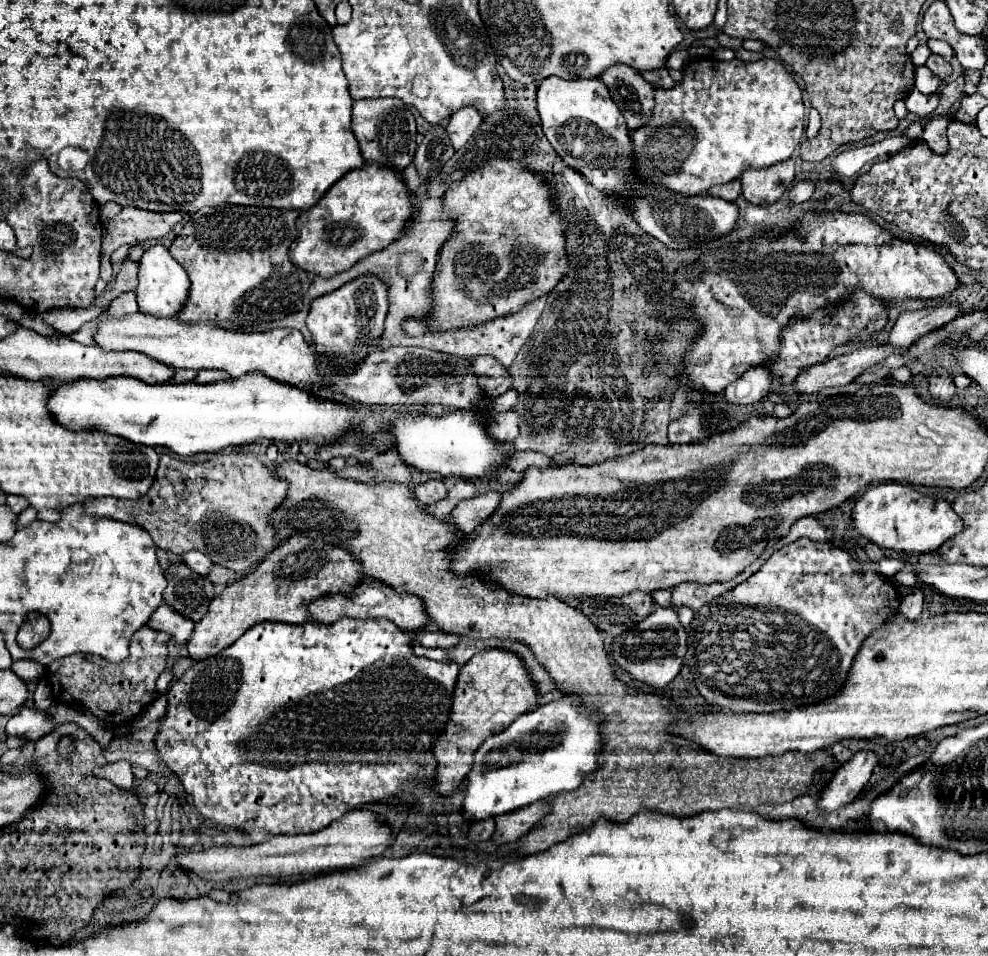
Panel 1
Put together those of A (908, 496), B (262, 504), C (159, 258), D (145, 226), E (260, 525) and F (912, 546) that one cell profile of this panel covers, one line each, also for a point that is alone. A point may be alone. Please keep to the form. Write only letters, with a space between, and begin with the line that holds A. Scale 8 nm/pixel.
A F
B E
C
D

